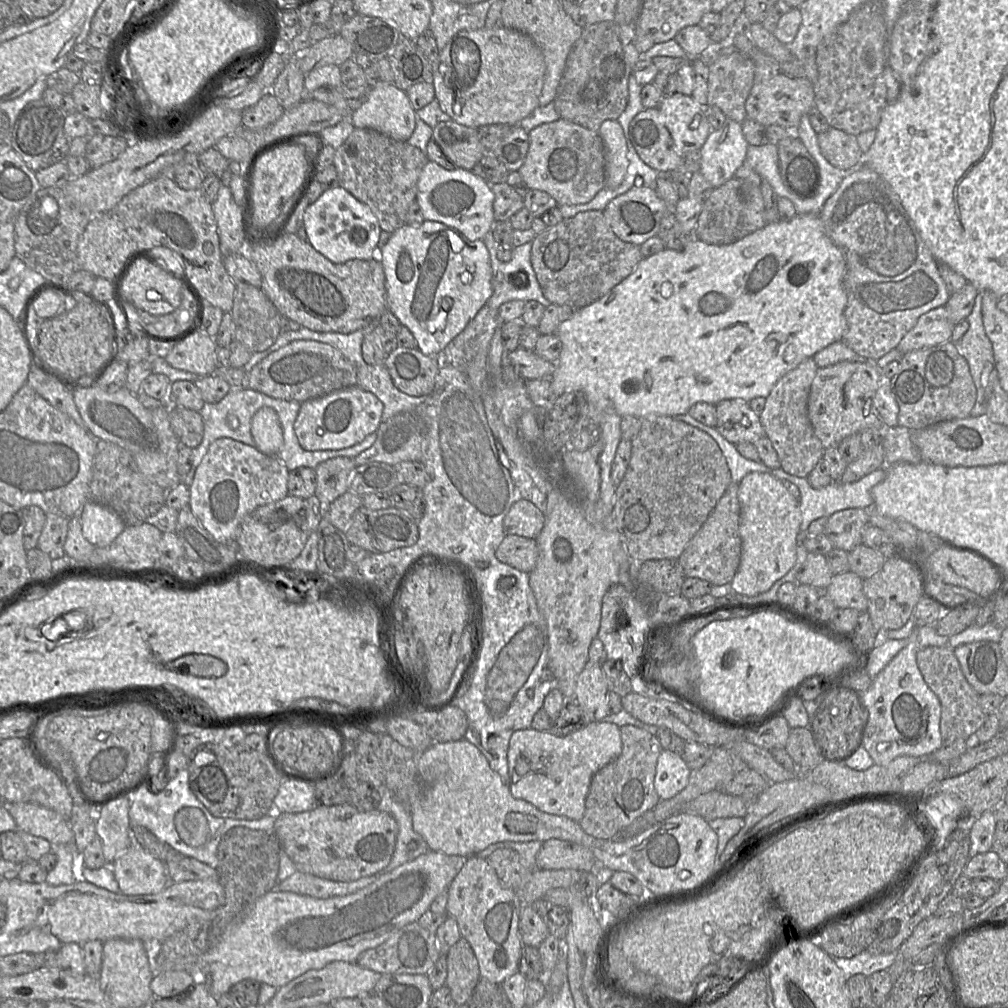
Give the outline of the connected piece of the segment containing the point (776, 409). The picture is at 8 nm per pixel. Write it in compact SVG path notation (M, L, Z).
M810 357L794 370L784 375L766 397L760 420L774 449L778 454L781 468L794 476L807 477L820 459L824 447L816 436L808 417L808 398L818 366Z

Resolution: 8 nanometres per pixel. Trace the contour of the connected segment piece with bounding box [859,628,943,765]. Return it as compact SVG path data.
M915 628L905 647L873 678L871 686L859 693L868 711L862 746L876 765L887 765L899 756L929 757L943 744L940 701L918 668L919 650Z

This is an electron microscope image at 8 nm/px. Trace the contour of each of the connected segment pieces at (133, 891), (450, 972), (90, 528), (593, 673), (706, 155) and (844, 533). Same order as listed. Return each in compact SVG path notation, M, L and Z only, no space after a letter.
M135 844L109 866L124 895L156 894L170 884L165 864Z
M460 938L446 955L447 977L445 985L451 992L456 1006L464 1004L480 980L477 958L464 939Z
M88 500L79 513L82 534L95 547L106 547L124 530L126 523L112 509Z
M588 660L575 688L575 701L583 710L586 723L602 721L609 715L607 697L608 686L601 664Z
M728 119L724 125L711 130L706 142L700 148L700 173L714 188L734 177L744 163L749 143L742 132L742 125Z
M847 508L830 515L822 533L827 535L835 548L850 551L862 543L862 530L867 524L869 524L869 515L865 508Z

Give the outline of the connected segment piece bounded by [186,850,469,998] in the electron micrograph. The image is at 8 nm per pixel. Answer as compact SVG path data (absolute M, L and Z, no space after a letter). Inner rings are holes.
M430 850L379 877L367 887L345 896L313 898L277 888L271 890L248 904L228 923L213 946L186 972L195 979L195 983L209 986L212 995L219 998L242 980L256 980L280 989L305 972L321 969L331 962L355 963L362 952L379 946L400 928L416 922L432 901L447 891L467 858Z

